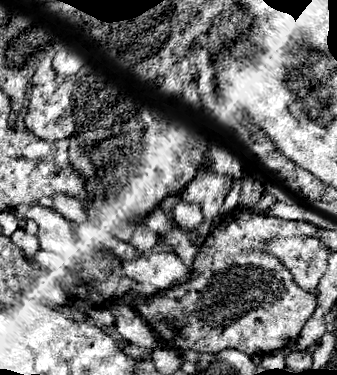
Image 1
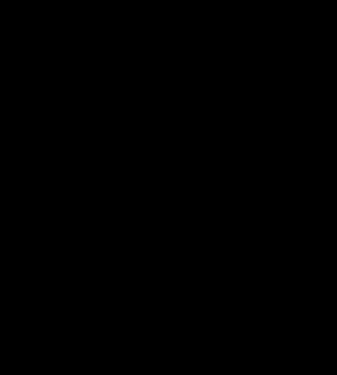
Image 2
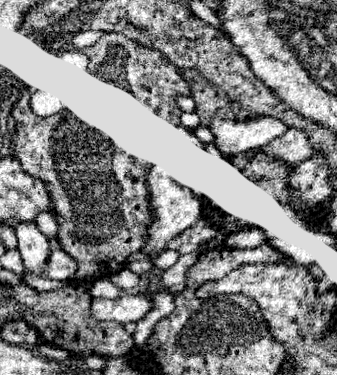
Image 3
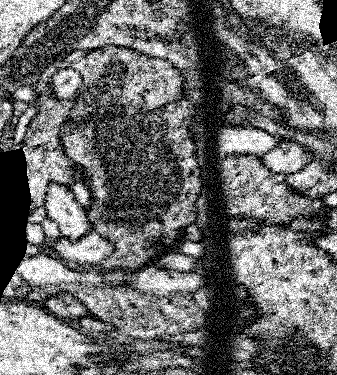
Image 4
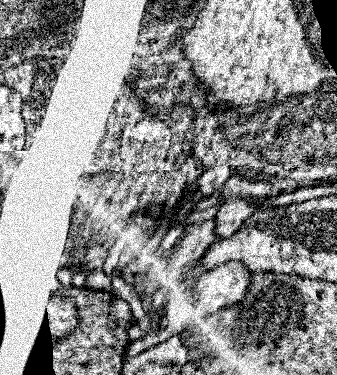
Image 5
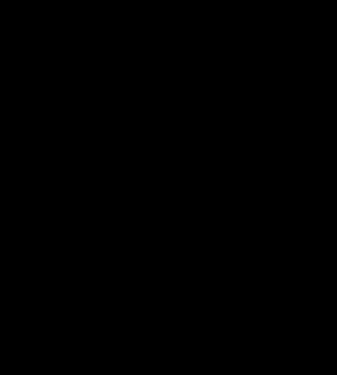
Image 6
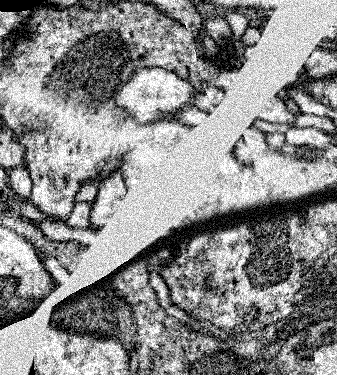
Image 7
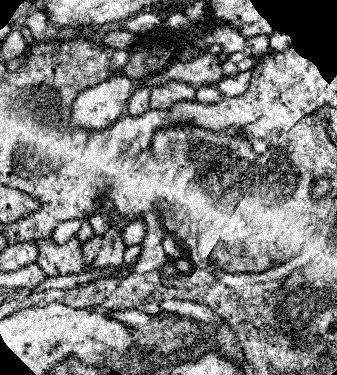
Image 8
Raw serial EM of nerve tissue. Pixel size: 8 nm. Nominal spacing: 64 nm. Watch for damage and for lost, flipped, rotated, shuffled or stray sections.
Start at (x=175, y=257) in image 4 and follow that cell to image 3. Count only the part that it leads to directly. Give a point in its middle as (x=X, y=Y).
(x=105, y=288)

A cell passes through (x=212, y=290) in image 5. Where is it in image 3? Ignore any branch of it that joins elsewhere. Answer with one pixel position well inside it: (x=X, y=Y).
(x=129, y=309)

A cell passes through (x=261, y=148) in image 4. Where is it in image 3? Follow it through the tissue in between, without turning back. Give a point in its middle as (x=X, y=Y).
(x=233, y=137)

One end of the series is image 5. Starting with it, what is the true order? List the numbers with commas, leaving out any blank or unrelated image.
5, 7, 8, 1, 3, 4

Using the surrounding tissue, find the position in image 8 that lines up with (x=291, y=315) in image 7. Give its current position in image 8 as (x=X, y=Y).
(x=329, y=211)

